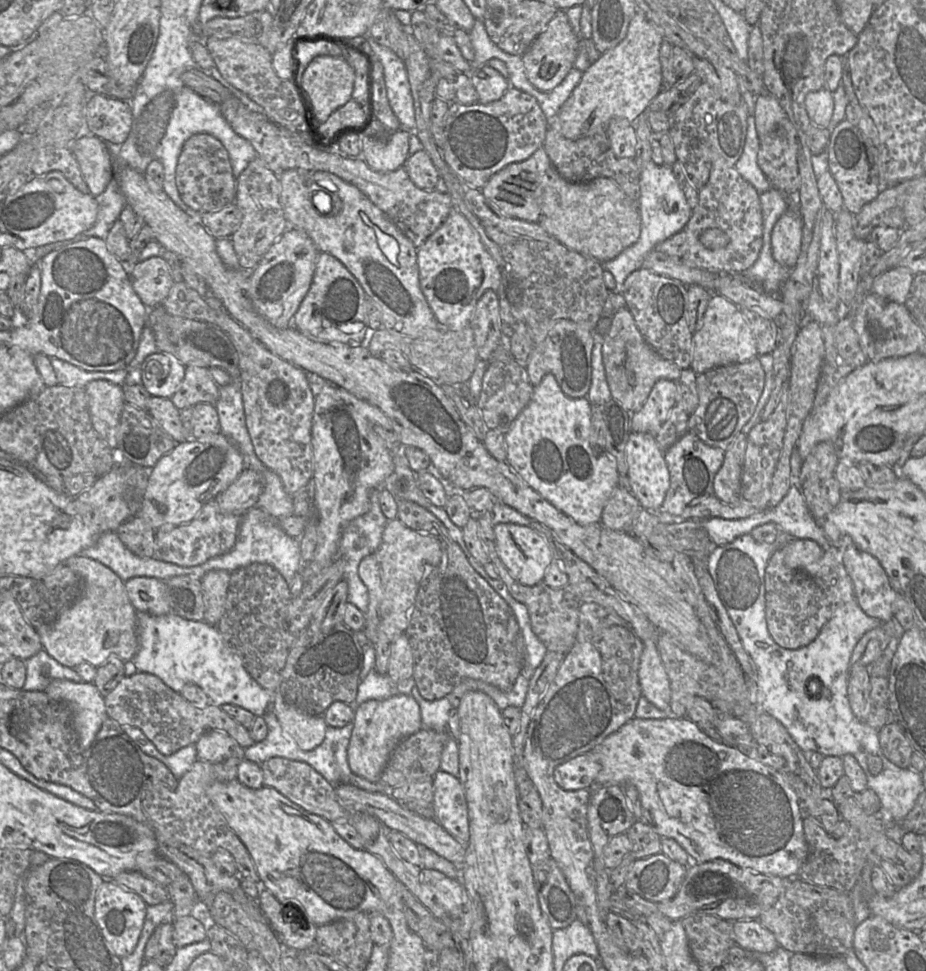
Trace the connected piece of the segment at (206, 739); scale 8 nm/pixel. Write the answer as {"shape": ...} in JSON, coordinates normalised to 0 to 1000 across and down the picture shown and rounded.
{"shape":[[[226,752],[214,761],[211,769],[213,784],[237,786],[248,780],[259,768],[246,756],[235,752]]]}

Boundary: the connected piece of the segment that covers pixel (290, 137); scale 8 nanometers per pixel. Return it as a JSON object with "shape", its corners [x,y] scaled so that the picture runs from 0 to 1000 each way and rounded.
{"shape":[[[254,101],[234,108],[251,133],[273,149],[279,162],[299,181],[313,174],[328,177],[350,176],[365,181],[395,201],[449,255],[455,254],[478,231],[489,215],[489,206],[485,199],[476,199],[471,195],[468,197],[452,195],[444,186],[436,171],[423,177],[407,177],[391,163],[370,161],[364,156],[342,153],[335,146],[329,147],[321,139],[290,125],[286,118],[269,114]]]}

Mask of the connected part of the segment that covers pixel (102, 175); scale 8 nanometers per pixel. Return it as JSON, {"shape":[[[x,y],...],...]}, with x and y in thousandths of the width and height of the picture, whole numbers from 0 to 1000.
{"shape":[[[98,138],[83,141],[76,150],[97,199],[107,203],[123,184],[123,151]]]}

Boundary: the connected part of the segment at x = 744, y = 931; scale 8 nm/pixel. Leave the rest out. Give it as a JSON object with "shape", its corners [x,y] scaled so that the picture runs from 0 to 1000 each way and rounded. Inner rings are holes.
{"shape":[[[819,947],[790,949],[794,972],[809,979],[832,981],[840,974],[836,963]]]}

